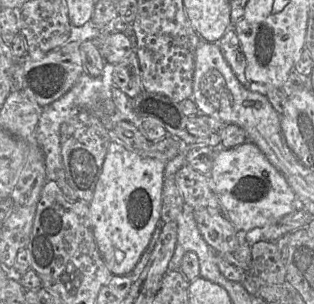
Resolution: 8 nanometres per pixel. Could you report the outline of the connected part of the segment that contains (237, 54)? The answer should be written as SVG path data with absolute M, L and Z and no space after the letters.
M229 25L225 34L219 40L218 45L222 54L231 67L238 81L253 92L265 95L268 89L275 88L271 85L263 85L259 82L249 80L245 75L246 57L235 32L235 26Z

